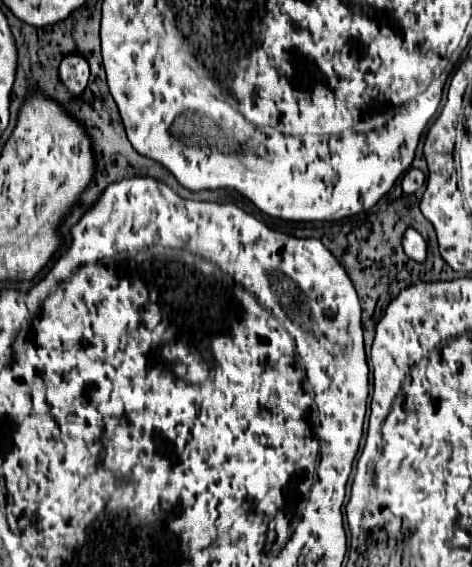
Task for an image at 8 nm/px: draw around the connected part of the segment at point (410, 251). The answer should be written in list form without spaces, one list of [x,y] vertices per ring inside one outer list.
[[[408,227],[406,233],[402,235],[402,249],[404,249],[404,253],[406,253],[410,259],[414,259],[414,261],[418,261],[418,263],[422,263],[422,261],[426,259],[426,241],[424,241],[422,235],[420,235],[416,229],[412,229],[412,227]]]

